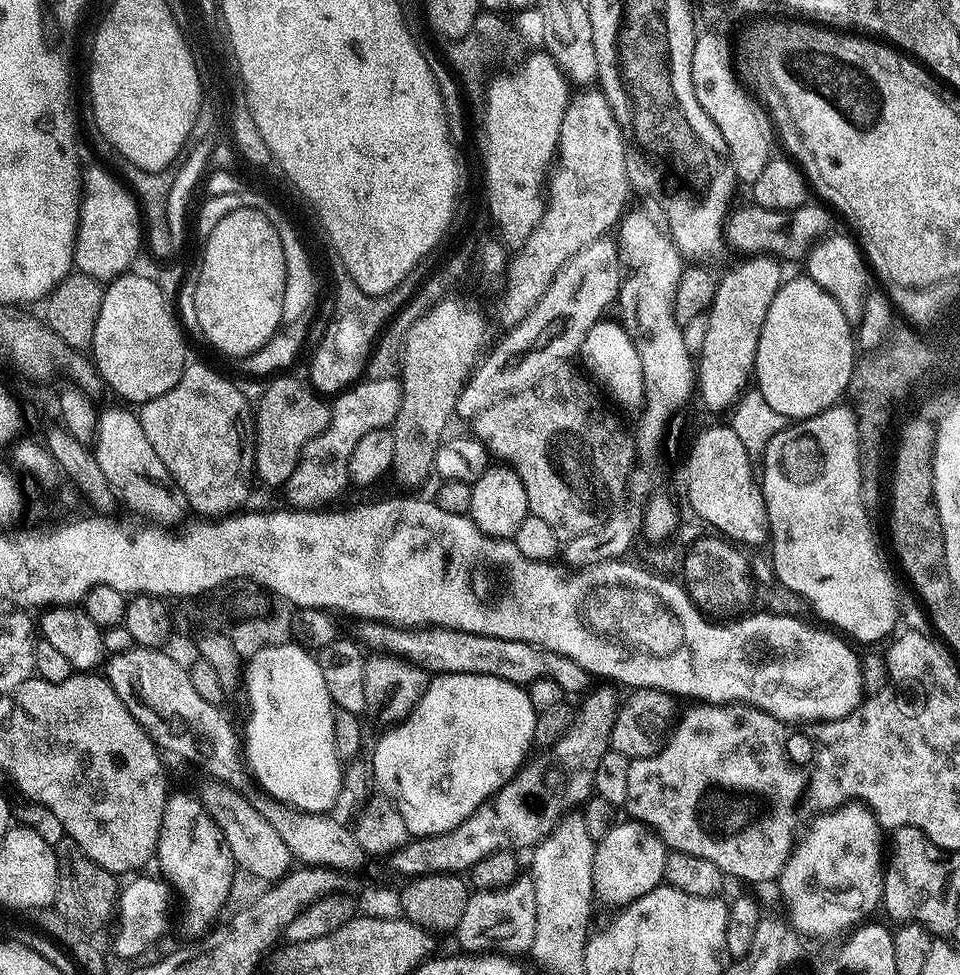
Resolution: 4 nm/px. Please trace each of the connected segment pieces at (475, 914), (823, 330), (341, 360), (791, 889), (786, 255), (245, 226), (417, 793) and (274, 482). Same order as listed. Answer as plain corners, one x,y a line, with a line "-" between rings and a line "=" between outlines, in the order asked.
513,879
504,888
476,890
469,895
466,911
462,914
462,922
458,922
454,939
461,944
468,954
503,954
511,958
519,957
519,952
527,953
534,942
534,886
531,879
=
807,274
785,279
770,302
758,338
754,384
762,398
789,421
810,418
841,403
857,359
853,325
834,298
=
350,274
340,276
340,305
331,305
332,321
312,356
312,380
310,384
317,393
339,394
345,388
357,383
365,375
368,367
368,357
386,325
393,319
396,304
412,299
413,289
408,289
407,283
402,283
393,292
384,296
366,294
352,281
=
847,802
831,810
821,811
805,830
804,836
793,843
792,851
778,875
780,900
784,903
787,923
804,938
810,936
836,936
843,928
851,929
867,921
875,908
881,907
884,898
886,852
880,849
882,829
871,808
860,802
=
809,202
790,213
749,206
731,213
726,222
726,238
731,247
733,244
738,251
744,252
740,254
771,254
784,262
803,261
810,249
833,231
832,218
833,213
820,202
=
253,208
234,210
218,222
203,241
204,257
198,262
200,277
192,293
197,310
196,328
220,352
233,358
248,356
271,339
282,324
282,294
286,284
285,258
282,240
273,217
=
486,674
433,675
420,695
420,701
405,720
393,724
376,744
370,759
370,776
381,793
402,814
409,837
437,836
454,830
482,802
507,784
525,763
528,748
533,747
536,707
519,684
=
280,374
273,379
271,383
267,385
267,388
265,390
265,393
262,394
260,400
255,405
254,408
254,416
256,412
256,476
258,479
261,480
264,484
269,484
270,487
279,489
281,486
288,483
288,479
290,478
290,474
294,472
294,466
296,465
296,462
298,458
300,457
300,454
302,450
307,446
309,440
312,439
313,436
316,435
316,433
321,432
324,427
328,424
328,417
330,415
330,404
327,399
323,395
317,394
307,383
304,384
300,380
295,380
294,377
288,376
290,374

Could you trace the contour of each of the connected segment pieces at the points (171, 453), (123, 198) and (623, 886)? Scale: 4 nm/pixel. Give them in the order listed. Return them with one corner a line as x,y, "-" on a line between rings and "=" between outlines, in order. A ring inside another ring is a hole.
189,363
184,369
184,373
178,378
178,382
170,390
166,390
166,394
162,394
158,398
154,398
150,402
139,405
138,415
142,430
146,430
146,439
149,440
150,446
154,446
154,450
158,454
158,458
162,458
162,462
166,465
166,470
170,470
172,475
171,483
182,490
182,494
186,494
188,499
188,507
193,513
197,512
200,518
223,518
229,514
235,513
237,510
245,507
244,499
248,496
248,480
240,473
240,467
244,464
244,415
250,412
249,401
238,392
238,386
231,379
228,381
220,372
215,372
208,364
192,364
=
98,167
102,168
92,168
89,172
87,169
82,176
74,264
90,278
111,282
133,267
132,259
135,258
140,246
142,248
142,213
135,195
115,175
112,177
104,169
107,167
=
627,823
613,824
612,829
596,841
596,853
592,862
592,891
595,899
604,904
633,904
646,893
661,887
664,877
666,847
663,841
654,831
642,831
639,823

